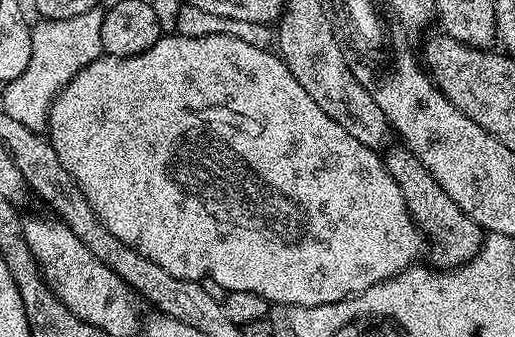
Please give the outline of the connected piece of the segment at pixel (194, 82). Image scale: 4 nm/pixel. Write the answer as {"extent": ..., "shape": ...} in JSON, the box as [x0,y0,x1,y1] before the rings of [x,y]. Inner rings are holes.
{"extent":[47,33,417,307],"shape":[[[165,33],[162,34],[159,41],[155,41],[155,45],[151,45],[151,49],[147,49],[138,55],[115,57],[114,55],[102,54],[101,58],[91,61],[91,65],[87,65],[79,73],[75,73],[75,77],[54,97],[53,104],[49,106],[47,138],[49,144],[55,149],[55,157],[59,157],[59,161],[63,163],[63,169],[67,169],[67,173],[71,175],[75,185],[79,187],[83,197],[87,199],[87,205],[91,205],[91,209],[99,217],[99,221],[103,221],[103,225],[107,225],[107,229],[111,229],[111,233],[115,233],[115,237],[119,237],[119,241],[123,241],[123,245],[143,253],[143,257],[147,257],[147,261],[155,261],[155,265],[167,269],[167,273],[171,273],[171,277],[194,281],[214,279],[221,286],[222,292],[259,293],[270,305],[285,303],[284,305],[298,307],[299,305],[331,305],[344,299],[351,299],[353,296],[361,295],[367,289],[371,289],[371,285],[379,285],[384,279],[395,277],[400,271],[405,271],[414,266],[409,260],[409,227],[416,227],[417,223],[414,220],[409,223],[412,217],[407,209],[407,201],[403,197],[395,177],[391,177],[391,173],[385,168],[384,158],[374,148],[355,141],[355,137],[351,137],[351,133],[347,133],[347,129],[343,129],[343,125],[331,121],[331,117],[327,117],[327,113],[323,113],[323,109],[319,109],[319,105],[315,105],[315,100],[308,95],[307,89],[303,89],[303,85],[299,85],[299,81],[295,81],[291,69],[287,69],[287,65],[281,60],[280,54],[264,47],[247,45],[247,41],[243,41],[234,35],[187,37],[176,33]]]}

